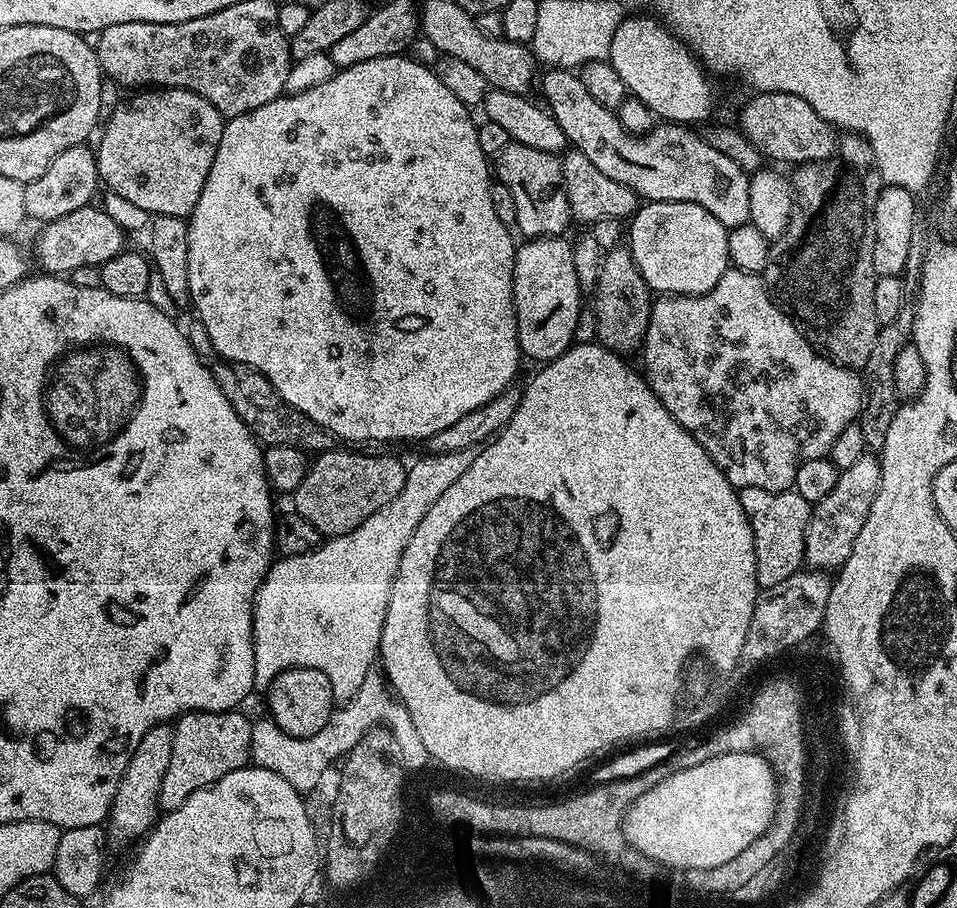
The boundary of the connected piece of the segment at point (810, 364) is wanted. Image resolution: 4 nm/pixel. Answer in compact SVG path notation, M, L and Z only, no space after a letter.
M729 266L718 278L718 286L701 296L669 296L661 295L653 299L652 309L648 315L648 329L644 335L642 353L644 352L644 368L642 375L654 390L658 402L670 410L675 418L695 440L700 443L702 450L714 458L718 470L726 474L733 488L739 490L758 486L758 490L771 492L786 492L795 485L798 466L802 462L810 462L814 458L825 458L831 453L834 438L846 430L859 417L860 409L864 407L864 385L861 377L851 368L844 368L829 360L823 352L817 350L811 339L802 331L799 324L768 295L763 279L757 273L743 272Z

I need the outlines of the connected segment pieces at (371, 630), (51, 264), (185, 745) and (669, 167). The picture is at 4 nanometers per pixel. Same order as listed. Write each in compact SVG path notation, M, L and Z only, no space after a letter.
M467 448L466 450L454 450L454 454L421 455L421 460L416 460L413 464L409 463L407 465L406 482L402 486L402 490L398 490L398 498L392 499L391 502L386 502L386 506L382 506L382 510L374 510L374 514L370 514L370 518L366 518L366 522L362 522L362 526L358 526L350 534L342 534L341 536L325 539L312 548L311 551L306 551L297 556L280 556L273 563L268 573L265 574L263 582L260 583L260 588L256 592L256 599L252 601L254 678L256 679L257 689L267 689L273 678L286 671L287 668L313 668L314 670L322 670L322 674L326 674L326 678L330 678L330 690L332 691L333 701L345 702L354 698L359 686L365 681L367 672L372 670L377 663L382 626L386 618L386 610L390 602L394 578L398 574L398 566L402 562L402 554L406 550L410 538L414 538L414 530L418 530L418 522L422 522L426 510L430 510L430 506L434 506L434 502L438 502L438 498L442 498L442 494L446 494L447 488L454 486L454 482L458 482L458 478L462 478L462 474L466 474L466 470L470 470L470 466L474 466L476 453L477 449Z
M89 206L62 214L62 218L49 220L43 225L36 240L36 260L48 274L70 274L78 266L99 266L125 251L126 232L114 222L103 207Z
M243 711L186 712L175 721L174 750L170 750L170 766L166 766L166 778L162 778L160 808L173 812L203 788L209 788L226 774L245 767L251 754L251 730L253 721L243 716Z
M548 70L548 72L539 81L540 92L544 95L543 103L546 105L553 118L558 122L558 126L562 126L562 134L568 139L569 145L575 151L586 154L586 158L590 158L590 162L594 162L594 166L598 166L598 170L602 170L602 174L606 174L606 178L614 178L614 182L622 182L622 186L630 186L630 190L634 190L637 197L641 201L649 200L669 200L670 202L694 202L698 206L702 206L706 210L710 210L710 214L714 214L714 218L718 218L718 222L722 222L724 228L737 228L750 221L750 182L748 181L749 173L742 170L742 166L738 166L738 162L734 162L731 158L726 158L726 154L722 154L719 150L714 150L714 146L710 146L704 141L703 135L699 131L693 130L691 127L674 124L671 122L657 123L656 127L651 128L649 132L643 134L633 134L627 132L622 126L622 122L616 117L615 111L606 106L598 106L598 102L594 102L594 97L586 91L586 86L582 86L579 75L572 70Z

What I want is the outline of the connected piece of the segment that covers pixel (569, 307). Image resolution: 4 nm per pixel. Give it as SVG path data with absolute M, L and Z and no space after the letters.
M537 236L528 238L517 247L512 275L514 310L518 326L520 351L536 362L558 358L577 339L576 327L580 324L580 272L576 269L576 256L564 236Z

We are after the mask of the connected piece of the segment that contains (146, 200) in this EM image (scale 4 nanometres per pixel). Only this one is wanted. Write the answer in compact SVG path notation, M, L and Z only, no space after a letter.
M152 88L140 90L121 102L99 133L100 145L95 145L96 169L103 187L134 202L153 217L174 215L187 218L192 215L202 186L206 186L206 174L214 166L214 154L218 154L218 142L222 142L222 130L226 117L206 98L194 94L188 88Z

